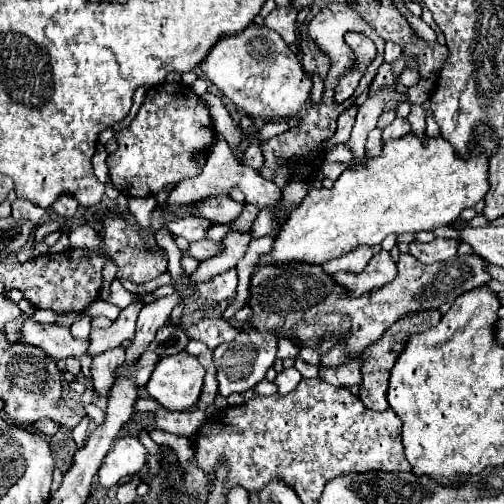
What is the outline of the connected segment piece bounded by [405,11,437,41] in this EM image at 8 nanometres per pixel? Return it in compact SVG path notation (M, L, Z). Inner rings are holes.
M408 11L405 12L408 17L407 21L419 37L426 41L436 41L437 35L430 26L428 26L420 17L415 17L411 13L408 13Z

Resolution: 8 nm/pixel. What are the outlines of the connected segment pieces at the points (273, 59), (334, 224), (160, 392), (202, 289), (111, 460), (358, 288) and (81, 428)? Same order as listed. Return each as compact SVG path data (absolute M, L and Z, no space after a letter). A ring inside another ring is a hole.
M251 23L239 35L225 37L203 59L201 71L241 111L265 121L287 121L301 113L311 97L313 81L303 71L297 55L265 25Z
M489 127L477 129L479 143L477 151L471 159L459 159L453 147L443 139L427 139L423 145L415 135L405 135L401 139L391 139L383 145L379 157L367 157L359 169L345 169L341 177L335 181L331 189L321 187L317 191L309 189L307 197L299 203L299 207L283 221L281 229L275 233L273 249L259 259L255 271L265 265L285 265L285 263L311 263L323 265L333 257L341 257L349 251L349 247L359 245L377 245L387 235L401 235L401 233L419 233L419 231L433 231L435 227L449 225L459 217L459 213L467 207L475 207L485 191L489 189L487 179L487 155L495 151L493 135Z
M181 351L161 357L147 383L147 393L169 411L185 411L199 399L205 369L197 357Z
M237 269L227 271L225 275L217 275L217 279L197 283L197 291L207 299L207 301L225 301L235 295L237 289Z
M125 435L117 439L97 471L99 485L105 489L117 485L121 477L137 473L141 467L145 467L145 461L147 449L139 443L137 435Z
M381 251L379 255L375 255L367 269L363 273L335 273L333 281L341 287L345 287L345 291L349 291L349 295L361 295L365 291L383 287L385 283L391 283L395 279L395 263L391 261L391 255L387 251Z
M85 416L79 426L77 426L76 428L74 428L73 430L73 439L75 441L75 443L77 443L78 447L82 447L84 445L84 441L87 439L88 437L88 425L89 425L89 417Z

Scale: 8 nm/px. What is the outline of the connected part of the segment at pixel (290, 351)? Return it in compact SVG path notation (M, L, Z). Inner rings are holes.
M281 339L281 343L279 343L279 351L277 351L277 359L297 357L299 351L301 351L301 345L297 343L297 339Z

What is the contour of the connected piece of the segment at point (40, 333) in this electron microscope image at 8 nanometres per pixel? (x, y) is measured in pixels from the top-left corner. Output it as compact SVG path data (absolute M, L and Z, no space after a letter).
M27 315L21 325L19 339L23 343L31 343L31 345L43 349L53 359L65 359L69 355L79 357L83 373L89 375L91 357L85 357L89 341L79 341L79 339L71 337L69 329L57 327L57 325L41 325L41 323L33 321L33 315Z

